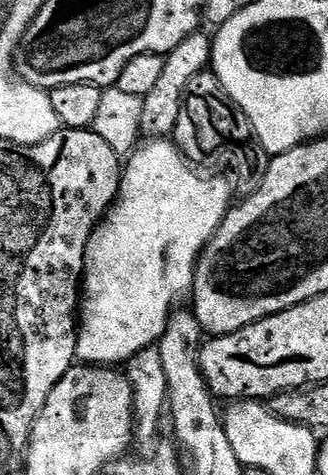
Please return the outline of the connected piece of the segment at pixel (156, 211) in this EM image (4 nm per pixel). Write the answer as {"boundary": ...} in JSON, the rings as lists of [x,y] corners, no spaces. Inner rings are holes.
{"boundary":[[[150,140],[139,145],[129,155],[122,172],[122,183],[118,186],[118,195],[106,215],[103,216],[98,227],[92,232],[86,249],[86,268],[82,275],[80,287],[80,317],[78,320],[78,343],[76,344],[76,358],[82,364],[97,364],[113,367],[115,364],[125,364],[132,356],[136,356],[141,350],[147,350],[155,345],[161,338],[164,328],[168,324],[172,311],[179,305],[181,298],[189,299],[194,288],[194,270],[198,266],[198,258],[202,255],[202,249],[210,242],[210,238],[220,228],[220,224],[226,218],[232,205],[232,186],[225,177],[206,176],[201,178],[199,171],[191,163],[186,161],[182,151],[170,140]]]}

